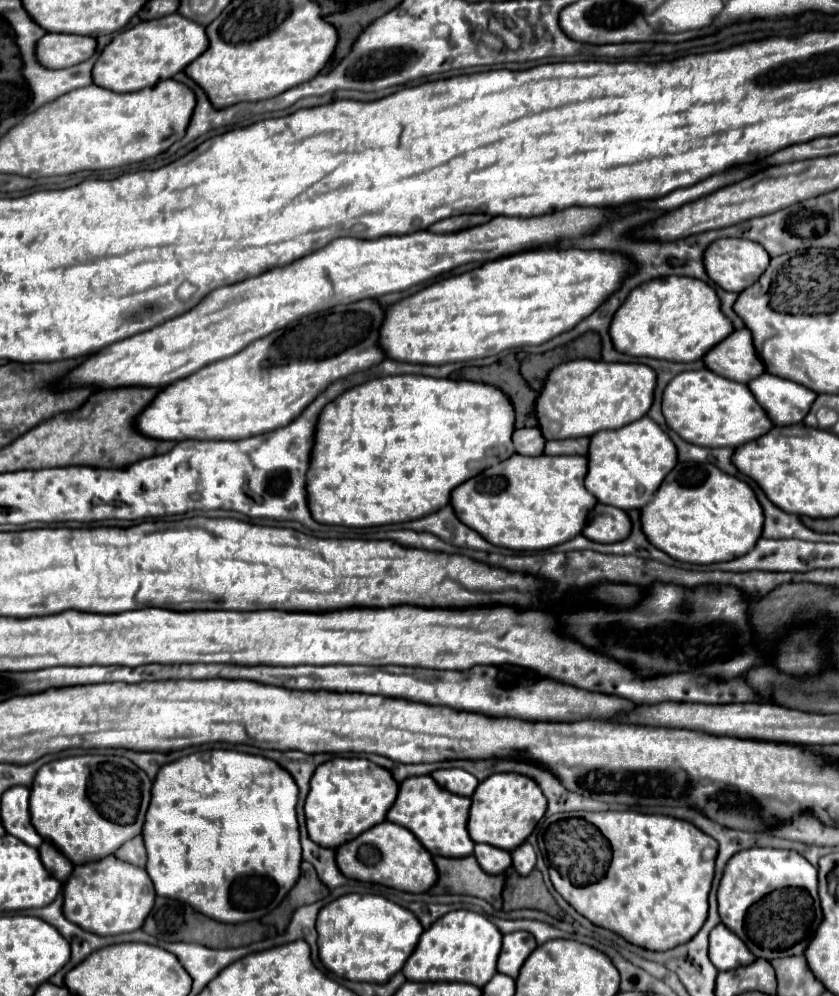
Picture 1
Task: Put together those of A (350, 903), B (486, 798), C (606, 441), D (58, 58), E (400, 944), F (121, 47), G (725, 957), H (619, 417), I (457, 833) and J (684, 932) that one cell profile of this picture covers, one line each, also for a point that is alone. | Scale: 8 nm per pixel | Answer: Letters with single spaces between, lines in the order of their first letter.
A E
B
C
D
F
G
H
I
J

